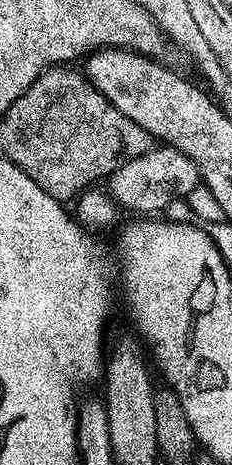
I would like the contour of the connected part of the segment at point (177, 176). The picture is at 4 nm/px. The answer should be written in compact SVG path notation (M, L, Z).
M155 146L143 156L129 158L122 162L110 175L110 197L122 208L135 214L157 214L177 197L186 197L199 184L197 166L186 155L173 146Z

